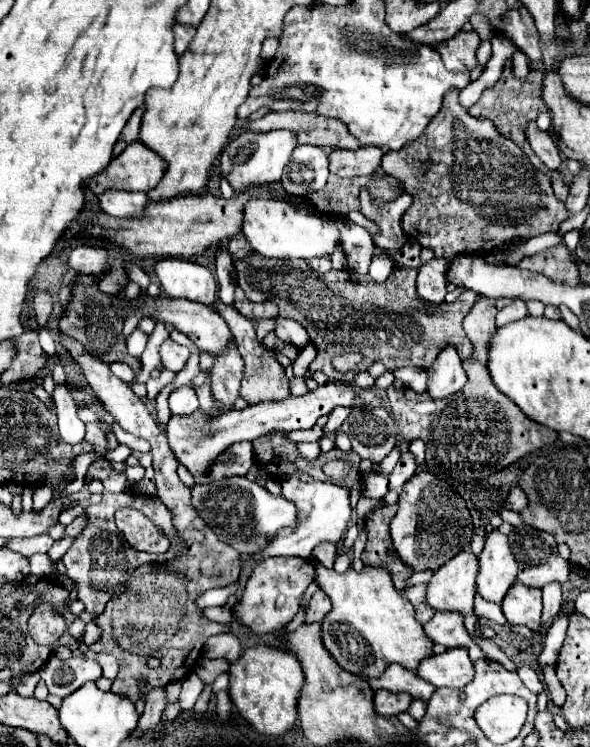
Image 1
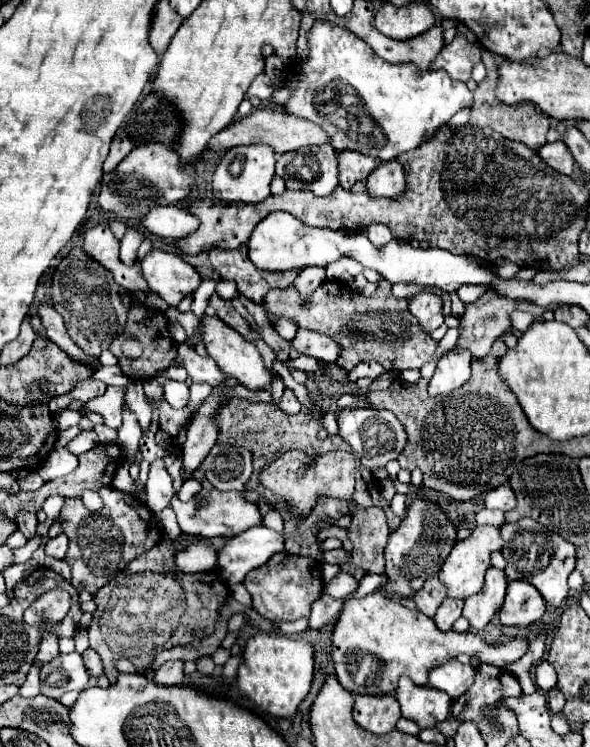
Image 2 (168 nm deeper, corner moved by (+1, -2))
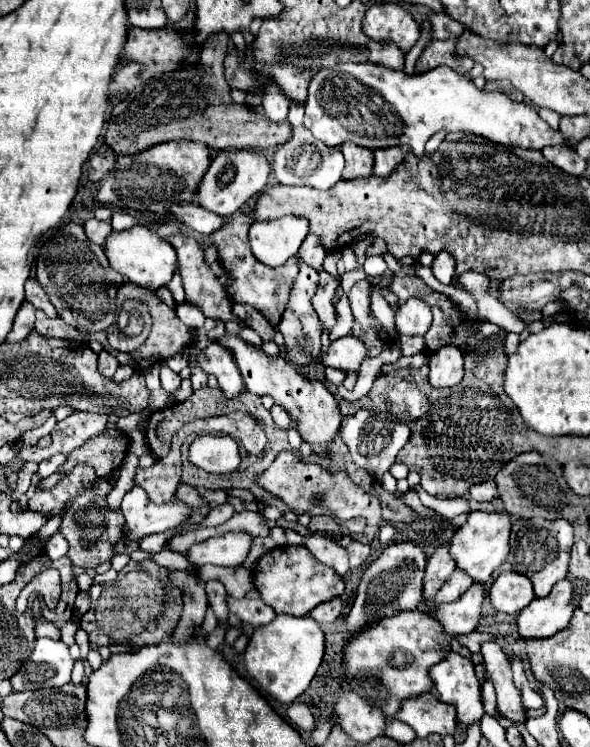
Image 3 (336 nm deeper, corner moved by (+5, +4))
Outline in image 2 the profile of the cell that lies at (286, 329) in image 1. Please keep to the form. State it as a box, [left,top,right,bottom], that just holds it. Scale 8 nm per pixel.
[291,329,339,363]

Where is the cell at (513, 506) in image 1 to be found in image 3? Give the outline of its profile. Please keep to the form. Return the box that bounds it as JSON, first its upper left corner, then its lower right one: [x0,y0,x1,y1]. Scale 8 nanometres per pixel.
[469,481,497,501]

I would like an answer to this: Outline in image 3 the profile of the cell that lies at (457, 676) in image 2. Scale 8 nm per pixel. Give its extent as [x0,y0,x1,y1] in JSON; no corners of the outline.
[429,651,483,729]

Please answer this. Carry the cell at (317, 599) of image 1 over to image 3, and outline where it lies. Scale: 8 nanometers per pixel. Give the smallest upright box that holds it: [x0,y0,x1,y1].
[309,599,343,623]

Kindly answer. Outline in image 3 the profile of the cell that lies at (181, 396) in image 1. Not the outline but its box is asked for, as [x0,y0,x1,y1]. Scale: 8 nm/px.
[159,361,181,393]

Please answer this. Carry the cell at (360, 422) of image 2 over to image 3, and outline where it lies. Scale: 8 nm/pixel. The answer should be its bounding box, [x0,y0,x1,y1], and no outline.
[339,409,411,479]

